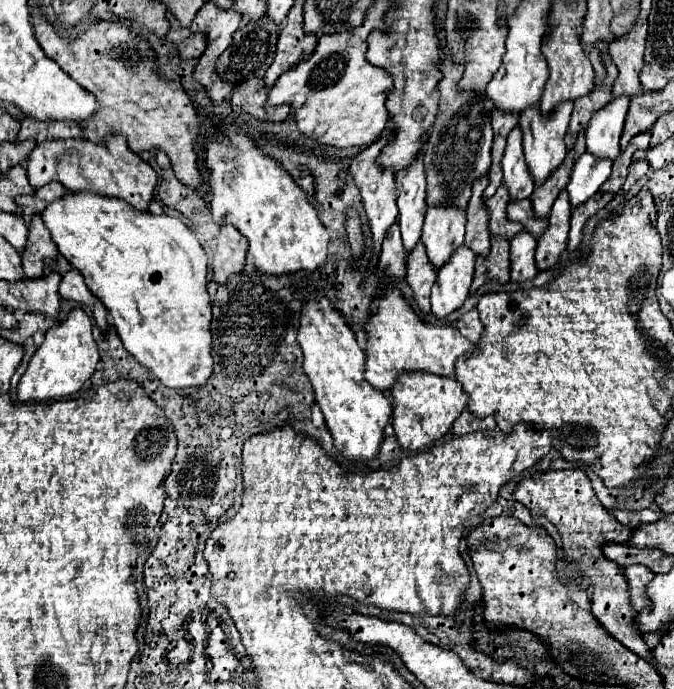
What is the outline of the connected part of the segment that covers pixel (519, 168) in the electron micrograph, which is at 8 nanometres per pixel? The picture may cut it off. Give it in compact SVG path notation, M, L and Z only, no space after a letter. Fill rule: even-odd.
M513 128L507 136L507 148L503 154L503 184L509 190L511 200L523 200L533 194L533 178L525 168L523 146L521 146L521 128Z

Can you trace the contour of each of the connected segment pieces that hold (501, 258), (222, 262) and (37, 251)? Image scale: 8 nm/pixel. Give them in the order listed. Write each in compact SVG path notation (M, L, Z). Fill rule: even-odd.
M491 240L491 252L487 258L477 258L473 290L477 290L485 280L509 282L509 242Z
M219 226L215 242L211 244L211 252L215 282L227 284L231 276L243 272L247 240L239 234L235 226Z
M33 216L33 222L29 226L27 248L21 254L25 276L31 280L37 280L39 276L43 276L43 260L45 258L57 260L57 256L59 256L59 250L51 238L51 232L43 224L41 216Z

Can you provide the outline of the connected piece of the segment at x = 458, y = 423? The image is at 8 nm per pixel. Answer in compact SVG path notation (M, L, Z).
M469 410L461 412L463 416L459 416L455 422L453 422L453 432L455 434L469 434L469 432L475 432L475 430L481 430L481 428L489 428L487 424L491 424L493 418L489 420L477 420Z

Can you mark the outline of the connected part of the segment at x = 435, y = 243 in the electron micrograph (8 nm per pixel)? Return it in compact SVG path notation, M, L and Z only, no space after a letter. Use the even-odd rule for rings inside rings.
M453 208L427 210L421 242L427 248L427 256L435 270L441 270L451 254L463 246L465 222L465 212L453 212Z

